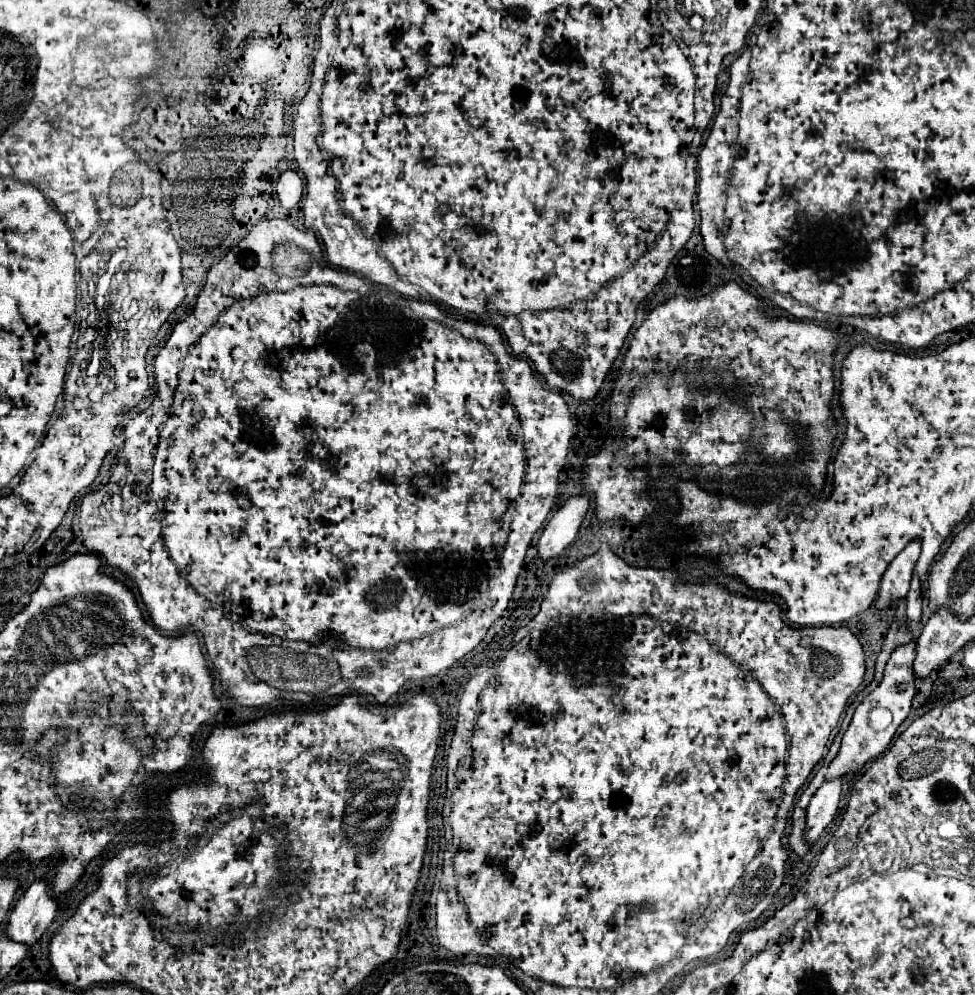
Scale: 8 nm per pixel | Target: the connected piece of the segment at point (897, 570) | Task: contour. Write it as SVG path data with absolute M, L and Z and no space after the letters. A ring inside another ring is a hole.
M913 540L889 564L887 572L883 574L879 596L875 600L875 610L883 610L883 608L891 606L893 602L899 602L907 596L909 582L911 582L911 572L913 572L913 566L915 566L917 558L919 558L919 550L921 550L921 542Z

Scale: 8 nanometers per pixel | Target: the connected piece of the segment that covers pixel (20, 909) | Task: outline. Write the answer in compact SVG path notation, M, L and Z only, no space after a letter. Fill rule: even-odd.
M35 880L21 896L7 922L7 936L13 942L33 946L39 942L47 926L53 922L57 906L51 898L51 886L47 880Z

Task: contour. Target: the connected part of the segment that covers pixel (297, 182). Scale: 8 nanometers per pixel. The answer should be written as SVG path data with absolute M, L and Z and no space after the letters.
M287 170L281 174L279 182L277 182L277 198L279 198L279 204L285 208L285 210L291 210L299 204L303 196L303 180L293 172L293 170Z

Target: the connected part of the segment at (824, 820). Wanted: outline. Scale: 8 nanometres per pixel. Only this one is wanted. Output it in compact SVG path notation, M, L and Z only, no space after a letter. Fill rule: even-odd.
M827 780L811 798L807 806L807 824L805 824L805 834L803 834L809 846L817 842L821 832L833 820L839 806L839 798L841 798L841 784L843 780Z

